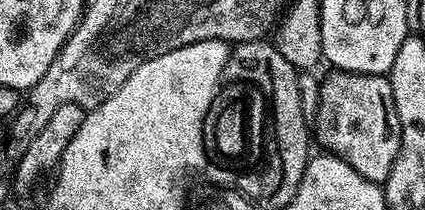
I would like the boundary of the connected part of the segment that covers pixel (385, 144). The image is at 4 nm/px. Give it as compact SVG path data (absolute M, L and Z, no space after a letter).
M339 70L336 72L329 72L329 75L324 75L321 91L319 92L319 108L317 109L317 113L315 115L315 142L317 142L322 151L334 154L336 158L341 158L347 164L351 164L351 168L355 168L355 172L359 172L359 176L363 176L367 180L371 180L372 182L376 182L378 184L384 184L387 180L387 176L391 176L391 168L395 164L395 156L399 156L399 148L401 147L401 129L399 128L399 112L395 112L395 96L391 96L391 84L389 83L388 77L383 74L352 74L351 72L347 72L346 70Z

